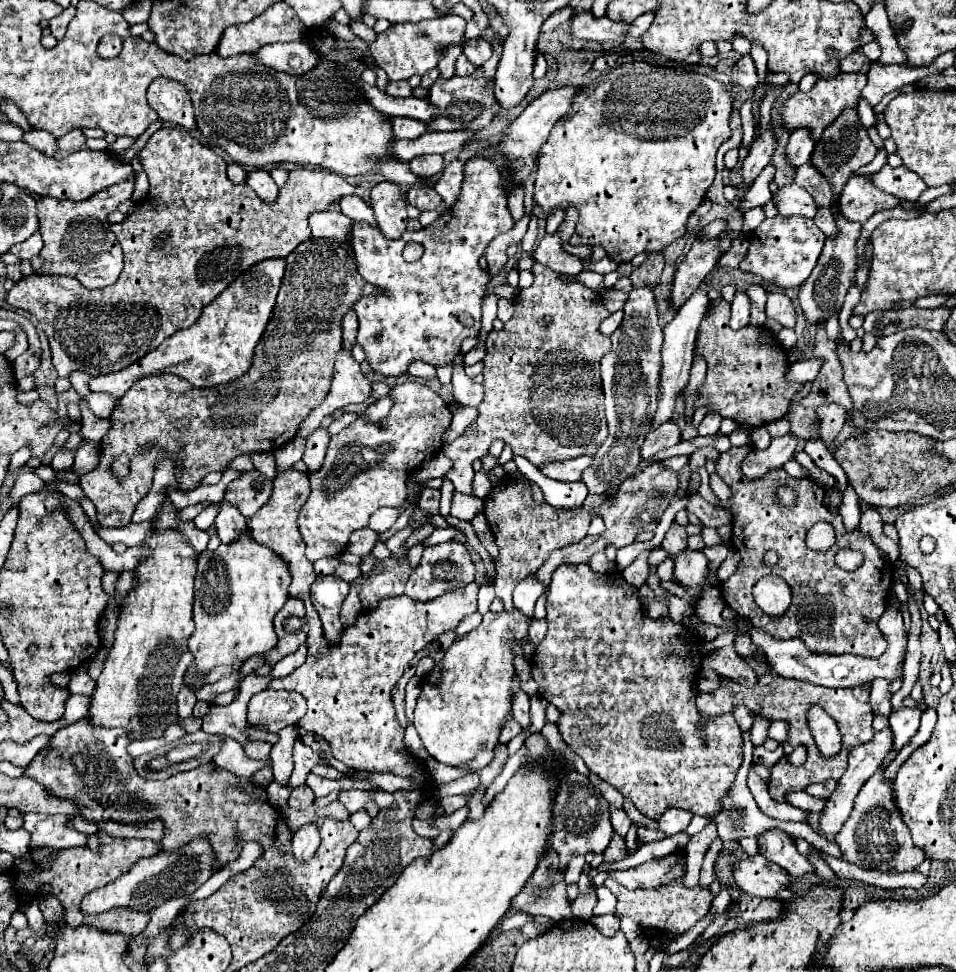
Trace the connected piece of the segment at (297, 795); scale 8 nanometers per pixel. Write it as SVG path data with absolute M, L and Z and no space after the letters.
M297 786L291 790L291 796L289 796L289 806L295 808L295 810L303 810L307 806L311 806L315 800L313 792L309 786Z

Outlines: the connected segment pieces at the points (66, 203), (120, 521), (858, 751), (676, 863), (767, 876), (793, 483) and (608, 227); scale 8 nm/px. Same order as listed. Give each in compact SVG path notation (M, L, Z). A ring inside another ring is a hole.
M133 180L119 182L95 196L91 200L83 200L75 204L75 200L55 200L55 198L37 198L37 216L39 216L39 232L43 236L45 246L37 256L31 258L31 266L35 274L61 274L77 278L89 290L105 288L115 284L123 270L123 252L115 234L111 232L111 224L107 216L119 208L121 202L131 200Z
M309 238L299 244L299 248L291 252L291 256L287 256L287 268L277 296L275 312L263 332L263 340L259 340L259 344L255 346L251 368L239 380L215 388L195 388L175 374L155 374L137 380L125 392L125 396L117 400L117 406L111 414L111 430L101 440L103 456L99 460L99 466L93 472L83 474L81 478L83 492L97 508L99 524L105 528L121 528L131 522L135 504L151 488L153 470L159 458L169 456L171 460L177 460L177 452L185 450L185 472L179 478L179 488L191 490L199 486L205 474L225 470L227 464L241 452L273 452L277 450L277 446L283 446L293 440L299 430L299 424L329 394L335 356L343 348L341 320L345 312L349 312L359 298L373 292L373 284L367 284L355 268L355 256L351 256L351 242L335 244L333 240L325 238ZM147 444L151 444L151 448L147 448L143 454L141 448ZM119 454L127 454L131 458L131 474L123 482L117 482L109 470L111 460L115 460L115 456Z
M883 728L881 732L875 732L875 736L873 736L871 742L861 744L861 746L857 746L855 750L851 750L851 754L849 754L849 768L847 768L845 774L837 780L837 788L835 788L835 792L831 794L831 798L827 800L825 810L823 810L823 816L821 816L821 820L819 820L819 830L821 830L821 832L825 832L825 834L837 834L837 832L841 830L843 822L847 820L847 816L849 816L851 810L853 810L853 800L855 800L857 792L859 792L861 786L869 780L869 776L873 776L873 774L879 770L879 766L883 764L885 756L891 752L891 748L893 748L893 732L891 732L891 728Z
M675 852L659 860L649 860L625 872L611 872L611 878L615 878L627 890L659 888L659 884L667 884L683 876L685 876L685 854L683 852Z
M759 854L741 860L741 864L735 862L731 870L733 870L735 884L741 890L761 898L777 898L779 890L791 880L791 876L783 872L783 868L771 864Z
M731 446L731 450L719 454L717 474L731 488L733 498L719 500L719 506L733 512L733 534L731 542L737 548L741 562L733 576L721 584L721 596L725 604L735 610L739 616L749 618L755 628L763 628L763 632L775 636L777 640L785 638L801 638L811 652L825 654L857 654L865 658L877 658L885 652L887 640L877 628L877 620L887 608L887 596L893 584L893 564L885 560L879 548L873 544L871 536L865 536L859 528L849 532L843 524L841 514L833 514L823 506L823 492L817 492L817 482L811 478L791 478L783 468L775 468L775 472L767 472L763 480L743 480L739 476L739 464L743 464L743 456L751 452L751 446ZM779 484L787 484L797 492L795 508L785 508L775 502L773 492ZM817 520L829 520L835 528L835 544L825 552L815 552L807 548L805 536ZM841 548L861 550L865 554L865 562L855 572L841 570L833 556ZM767 550L777 550L779 562L773 568L763 566L763 554ZM763 574L781 576L791 592L793 604L783 616L767 616L753 600L751 588ZM811 590L817 594L817 600L811 602Z
M625 62L615 66L613 70L601 74L595 84L589 84L579 90L579 94L573 100L571 110L553 126L547 142L543 144L539 152L539 164L537 164L537 180L535 180L535 200L539 206L543 206L545 214L549 214L553 208L567 208L575 206L579 212L579 220L575 226L575 232L569 240L571 246L603 246L607 254L617 262L629 262L639 252L661 252L665 246L675 242L685 234L687 218L697 210L697 206L705 200L707 190L715 178L715 154L719 146L731 136L729 130L729 114L731 114L731 96L725 88L725 84L693 72L693 70L677 70L669 66L655 66L649 62Z

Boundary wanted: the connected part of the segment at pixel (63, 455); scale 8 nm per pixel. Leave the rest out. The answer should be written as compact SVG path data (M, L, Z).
M59 448L57 452L55 452L55 456L53 456L53 460L51 460L51 466L55 468L55 470L67 470L69 466L73 466L73 456L75 456L75 452L67 452L67 448Z

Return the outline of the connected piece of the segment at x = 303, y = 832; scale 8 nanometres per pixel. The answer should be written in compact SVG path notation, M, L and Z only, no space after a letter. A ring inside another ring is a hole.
M305 824L293 834L293 856L297 860L309 860L319 848L319 830L315 824Z

